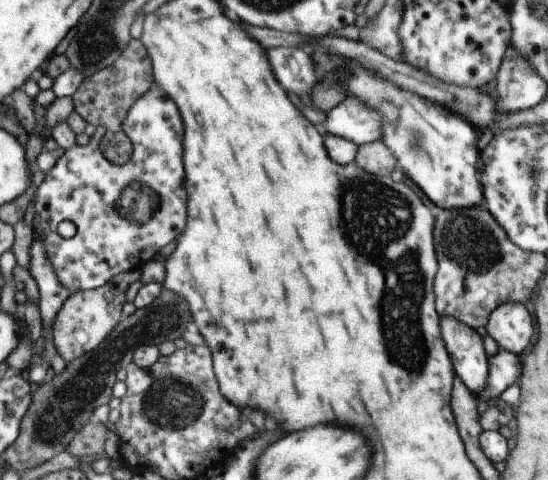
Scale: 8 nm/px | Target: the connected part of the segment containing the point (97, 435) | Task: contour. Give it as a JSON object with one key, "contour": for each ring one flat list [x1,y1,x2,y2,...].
{"contour":[[90,420,74,435,66,451,81,461,88,461,104,454,107,430,108,426,99,420]]}

